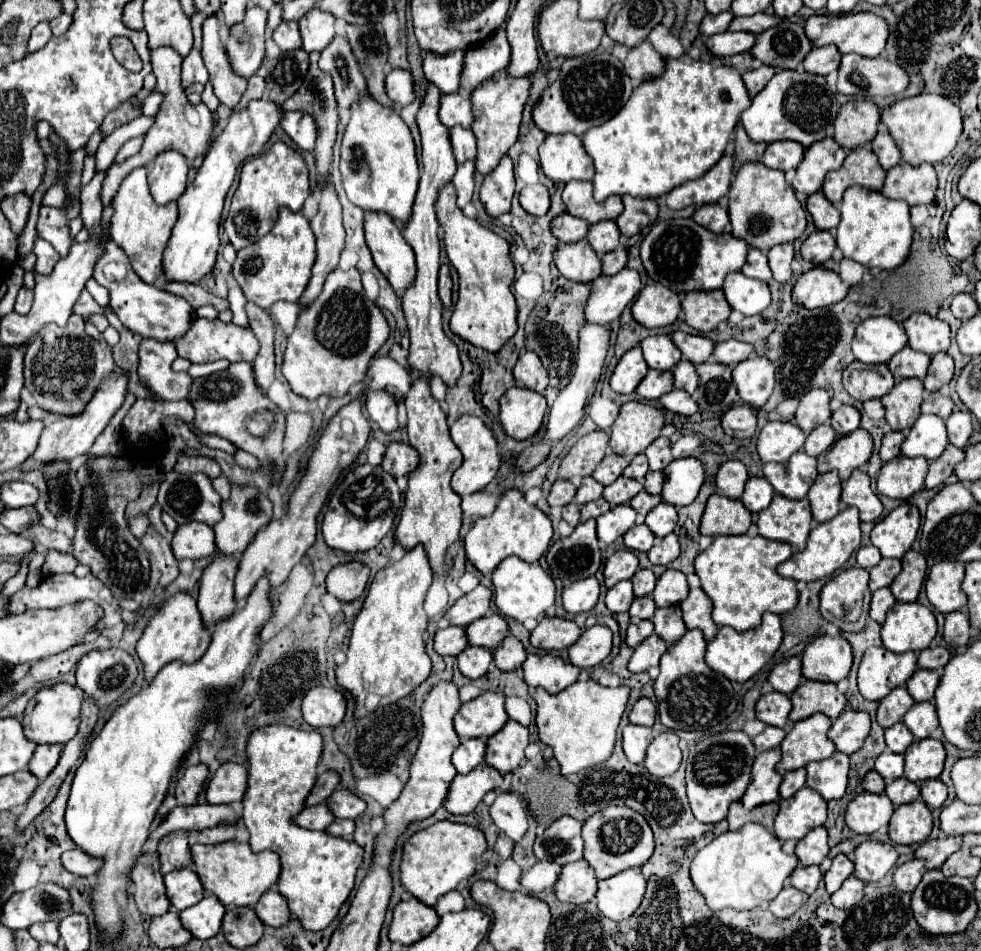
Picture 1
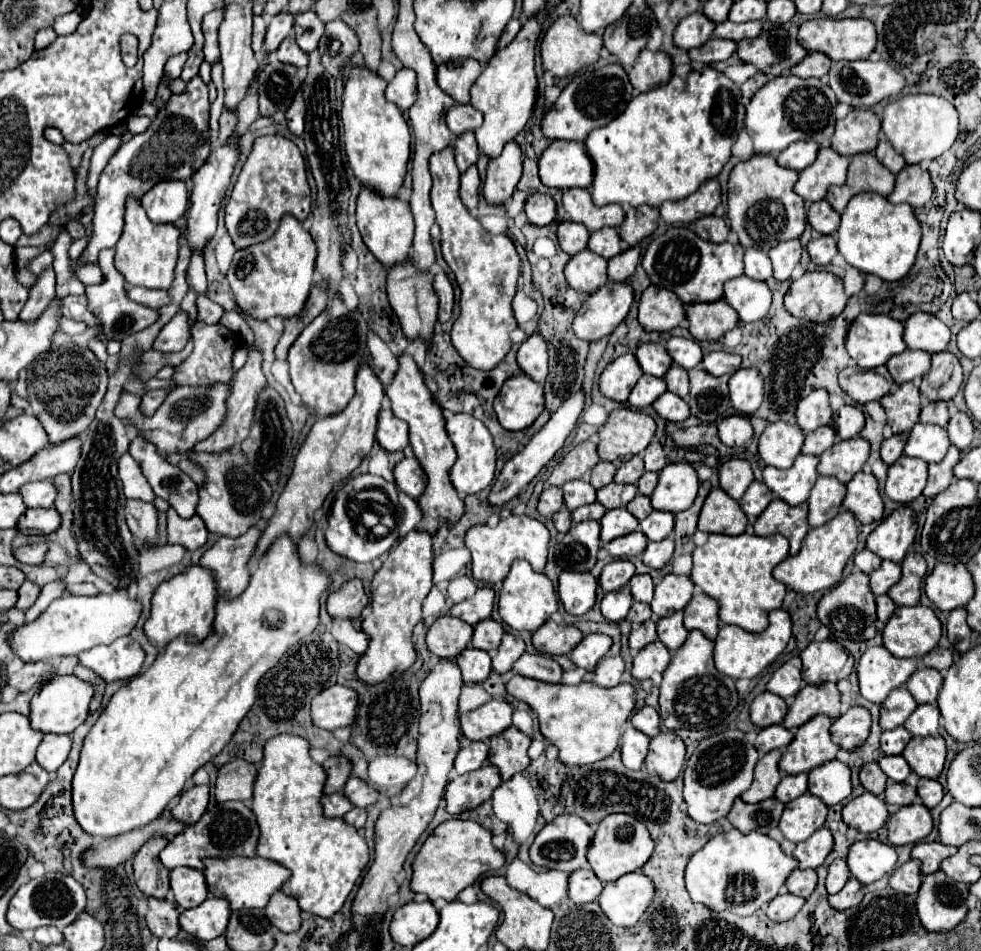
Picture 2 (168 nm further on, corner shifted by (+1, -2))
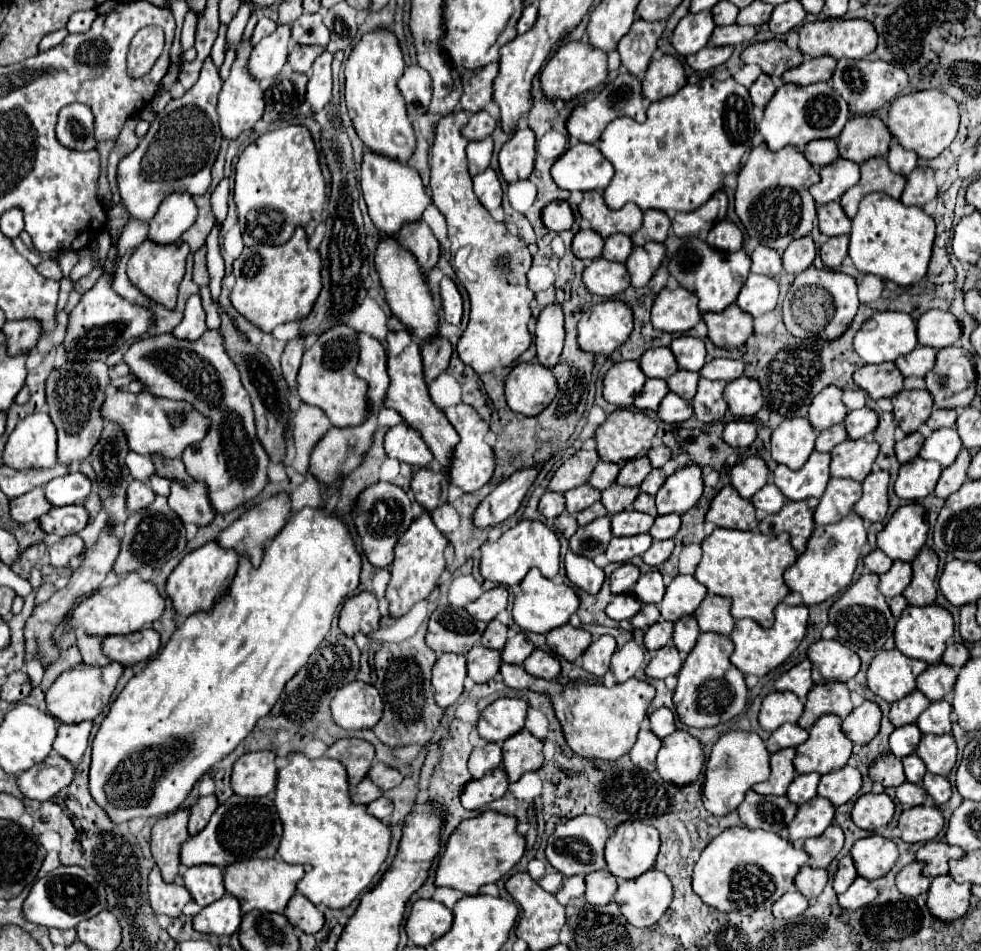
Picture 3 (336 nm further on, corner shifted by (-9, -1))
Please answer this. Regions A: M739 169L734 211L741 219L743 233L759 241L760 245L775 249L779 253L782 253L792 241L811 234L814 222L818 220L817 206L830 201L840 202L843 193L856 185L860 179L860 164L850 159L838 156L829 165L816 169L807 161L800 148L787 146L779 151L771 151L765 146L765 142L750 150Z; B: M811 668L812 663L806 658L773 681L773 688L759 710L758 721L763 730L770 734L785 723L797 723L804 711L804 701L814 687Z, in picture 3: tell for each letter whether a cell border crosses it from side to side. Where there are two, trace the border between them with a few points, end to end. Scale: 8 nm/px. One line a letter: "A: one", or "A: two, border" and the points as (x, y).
A: two, border (818, 169), (819, 179), (809, 188), (812, 199), (817, 205)
B: two, border (772, 688), (790, 690), (803, 702)

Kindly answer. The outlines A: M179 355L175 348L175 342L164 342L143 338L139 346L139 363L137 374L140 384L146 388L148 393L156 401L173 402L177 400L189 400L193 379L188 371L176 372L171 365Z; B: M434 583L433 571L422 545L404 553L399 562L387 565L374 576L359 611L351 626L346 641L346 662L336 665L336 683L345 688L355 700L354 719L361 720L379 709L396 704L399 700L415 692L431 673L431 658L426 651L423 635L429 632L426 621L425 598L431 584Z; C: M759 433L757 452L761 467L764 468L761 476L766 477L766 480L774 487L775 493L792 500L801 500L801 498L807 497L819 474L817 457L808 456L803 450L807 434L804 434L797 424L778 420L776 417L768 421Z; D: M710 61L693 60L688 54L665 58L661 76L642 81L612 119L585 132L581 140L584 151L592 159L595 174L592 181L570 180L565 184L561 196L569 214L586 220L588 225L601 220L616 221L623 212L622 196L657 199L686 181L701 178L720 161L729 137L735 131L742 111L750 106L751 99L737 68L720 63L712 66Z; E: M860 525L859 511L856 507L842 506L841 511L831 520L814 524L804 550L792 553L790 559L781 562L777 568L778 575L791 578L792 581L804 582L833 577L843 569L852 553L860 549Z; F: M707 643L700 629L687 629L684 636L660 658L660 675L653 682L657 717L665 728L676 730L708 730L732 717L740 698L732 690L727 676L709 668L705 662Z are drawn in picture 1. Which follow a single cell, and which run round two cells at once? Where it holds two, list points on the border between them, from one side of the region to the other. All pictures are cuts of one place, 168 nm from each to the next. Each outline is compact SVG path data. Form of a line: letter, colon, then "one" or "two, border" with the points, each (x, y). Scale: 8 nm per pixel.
A: one
B: one
C: two, border (802, 449), (800, 448), (783, 462), (770, 461), (761, 464)
D: two, border (591, 181), (592, 195), (598, 201), (602, 201), (612, 194), (621, 196)
E: one
F: one

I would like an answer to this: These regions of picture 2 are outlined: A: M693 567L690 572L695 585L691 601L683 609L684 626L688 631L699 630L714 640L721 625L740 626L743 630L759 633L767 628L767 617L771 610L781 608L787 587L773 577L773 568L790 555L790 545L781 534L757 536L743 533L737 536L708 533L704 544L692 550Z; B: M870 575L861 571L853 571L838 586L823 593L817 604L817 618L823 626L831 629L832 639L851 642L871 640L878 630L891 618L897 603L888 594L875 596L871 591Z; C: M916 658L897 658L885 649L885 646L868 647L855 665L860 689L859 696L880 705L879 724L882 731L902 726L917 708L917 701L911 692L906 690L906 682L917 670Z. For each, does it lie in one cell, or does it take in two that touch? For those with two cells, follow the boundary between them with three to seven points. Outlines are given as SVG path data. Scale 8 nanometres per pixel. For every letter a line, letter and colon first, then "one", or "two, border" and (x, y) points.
A: two, border (697, 589), (701, 589), (717, 602), (717, 614), (721, 624)
B: two, border (876, 596), (876, 625), (879, 628)
C: two, border (904, 686), (894, 688), (879, 704)

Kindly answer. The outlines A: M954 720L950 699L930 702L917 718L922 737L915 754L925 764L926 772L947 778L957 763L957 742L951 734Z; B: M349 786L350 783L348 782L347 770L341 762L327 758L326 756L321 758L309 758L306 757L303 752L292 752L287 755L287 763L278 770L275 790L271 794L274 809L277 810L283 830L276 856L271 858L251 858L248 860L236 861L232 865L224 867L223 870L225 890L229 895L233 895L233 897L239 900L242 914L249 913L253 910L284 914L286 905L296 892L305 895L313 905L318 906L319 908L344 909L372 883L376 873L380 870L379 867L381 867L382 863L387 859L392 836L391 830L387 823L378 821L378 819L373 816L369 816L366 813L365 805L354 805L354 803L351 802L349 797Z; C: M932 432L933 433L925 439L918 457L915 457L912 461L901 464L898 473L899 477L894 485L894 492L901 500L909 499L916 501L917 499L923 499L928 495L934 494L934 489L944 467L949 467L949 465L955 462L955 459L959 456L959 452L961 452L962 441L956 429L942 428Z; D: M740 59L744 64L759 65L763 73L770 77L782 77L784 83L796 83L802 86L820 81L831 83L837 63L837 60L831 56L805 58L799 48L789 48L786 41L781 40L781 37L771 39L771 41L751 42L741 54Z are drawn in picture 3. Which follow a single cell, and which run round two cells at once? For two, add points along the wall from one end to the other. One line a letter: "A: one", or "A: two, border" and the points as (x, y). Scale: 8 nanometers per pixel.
A: two, border (922, 734), (936, 734), (950, 734)
B: two, border (276, 856), (289, 863), (306, 863), (311, 866), (296, 883), (296, 891)
C: two, border (918, 456), (935, 460), (943, 468)
D: two, border (806, 58), (796, 66), (789, 68), (782, 76)

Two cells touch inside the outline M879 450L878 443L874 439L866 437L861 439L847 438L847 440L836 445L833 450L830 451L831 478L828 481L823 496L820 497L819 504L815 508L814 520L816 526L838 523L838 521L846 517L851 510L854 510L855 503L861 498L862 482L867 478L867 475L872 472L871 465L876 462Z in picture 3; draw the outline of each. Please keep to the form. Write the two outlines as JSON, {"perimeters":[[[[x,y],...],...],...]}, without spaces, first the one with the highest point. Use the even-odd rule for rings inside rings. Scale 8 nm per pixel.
{"perimeters":[[[[847,438],[830,451],[831,478],[844,478],[862,483],[872,472],[871,465],[876,462],[879,450],[878,443],[872,438]]],[[[830,478],[815,508],[816,526],[838,523],[846,517],[862,494],[862,483],[844,478]]]]}

